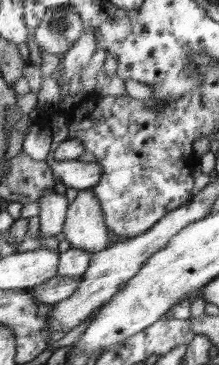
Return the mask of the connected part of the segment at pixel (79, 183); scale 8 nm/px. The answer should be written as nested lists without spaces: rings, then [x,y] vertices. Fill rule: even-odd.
[[[52,155],[45,161],[53,171],[53,177],[58,177],[60,183],[67,188],[77,190],[90,189],[98,183],[102,177],[101,168],[96,163],[84,163],[84,161],[54,161]]]

